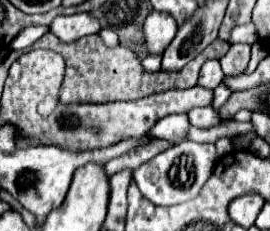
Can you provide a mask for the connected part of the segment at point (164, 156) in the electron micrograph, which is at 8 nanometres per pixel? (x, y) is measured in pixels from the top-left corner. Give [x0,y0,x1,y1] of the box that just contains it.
[134,140,218,206]

